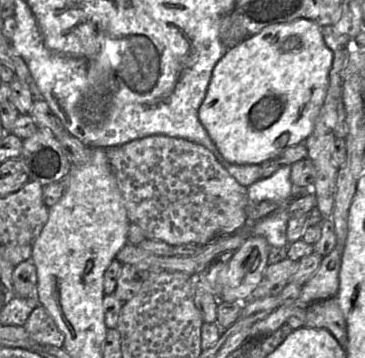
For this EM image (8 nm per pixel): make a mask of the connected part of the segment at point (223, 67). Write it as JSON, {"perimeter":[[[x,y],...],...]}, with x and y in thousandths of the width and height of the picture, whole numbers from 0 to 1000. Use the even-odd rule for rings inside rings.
{"perimeter":[[[816,50],[734,70],[622,137],[595,170],[545,296],[542,330],[625,453],[710,461],[753,441],[784,413],[838,391],[893,265],[910,170],[912,148],[888,117],[882,73],[866,61]],[[797,101],[819,109],[819,126],[795,142],[778,142],[770,126]]]}

